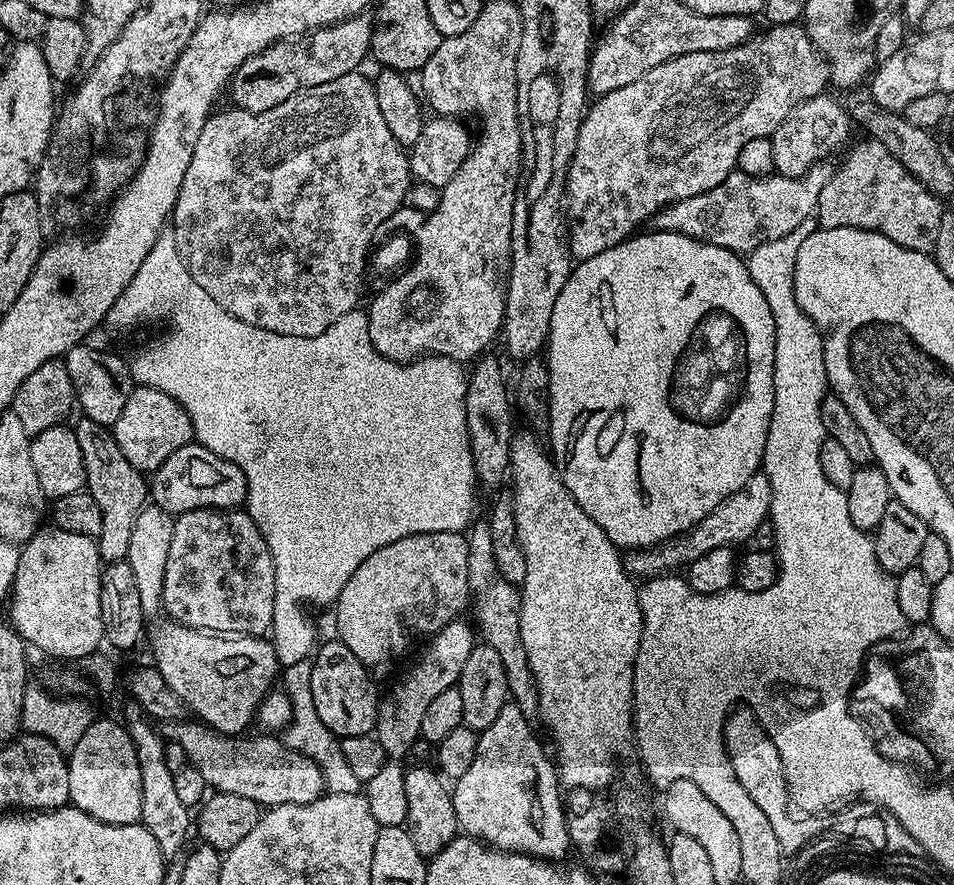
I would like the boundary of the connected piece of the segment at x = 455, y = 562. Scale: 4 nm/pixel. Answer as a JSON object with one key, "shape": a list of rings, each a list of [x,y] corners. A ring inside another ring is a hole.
{"shape":[[[423,532],[422,534],[414,534],[406,538],[398,538],[398,542],[390,542],[390,546],[382,546],[378,550],[374,550],[374,554],[370,554],[370,558],[366,558],[366,562],[362,562],[362,566],[358,566],[358,570],[354,570],[354,574],[350,574],[350,582],[346,582],[346,586],[342,586],[342,594],[338,594],[334,611],[336,611],[336,632],[340,643],[345,644],[358,658],[358,662],[362,662],[362,666],[367,668],[373,674],[379,672],[388,672],[392,668],[392,663],[411,646],[415,640],[423,638],[431,638],[436,632],[442,630],[448,623],[459,621],[465,615],[466,609],[470,604],[468,594],[468,575],[466,574],[466,558],[468,557],[468,537],[464,532]]]}

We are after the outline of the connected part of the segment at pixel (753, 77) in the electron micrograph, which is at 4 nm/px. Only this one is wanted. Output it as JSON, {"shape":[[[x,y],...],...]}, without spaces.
{"shape":[[[773,24],[769,32],[753,34],[745,44],[734,46],[730,50],[717,52],[695,52],[674,56],[670,62],[662,62],[662,66],[654,66],[654,70],[646,70],[638,82],[630,82],[618,90],[610,90],[605,96],[596,96],[585,111],[584,120],[578,130],[578,142],[574,146],[572,161],[568,167],[568,186],[566,189],[566,227],[568,230],[568,249],[572,252],[573,261],[589,260],[594,254],[602,254],[602,250],[610,250],[610,246],[618,246],[629,236],[639,233],[666,206],[682,202],[686,198],[694,198],[694,194],[706,194],[706,190],[714,190],[732,172],[737,171],[738,154],[746,142],[754,142],[754,138],[771,137],[782,122],[804,100],[821,95],[824,87],[829,87],[828,63],[820,51],[810,42],[806,30],[799,24]]]}

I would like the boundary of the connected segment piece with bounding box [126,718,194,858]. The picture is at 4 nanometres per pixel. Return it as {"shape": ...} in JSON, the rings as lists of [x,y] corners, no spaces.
{"shape":[[[139,719],[127,721],[126,724],[128,737],[132,739],[134,746],[134,758],[138,758],[138,774],[142,774],[142,810],[139,823],[143,824],[146,830],[150,830],[154,842],[158,842],[158,850],[162,850],[164,857],[176,858],[185,851],[184,843],[188,840],[188,832],[190,836],[194,828],[194,816],[178,799],[174,773],[166,766],[166,741],[163,735],[151,719]]]}

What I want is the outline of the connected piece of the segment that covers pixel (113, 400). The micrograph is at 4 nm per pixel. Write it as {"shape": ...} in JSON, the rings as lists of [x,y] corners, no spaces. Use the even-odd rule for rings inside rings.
{"shape":[[[84,342],[78,343],[62,357],[66,374],[70,374],[72,395],[87,419],[111,426],[118,422],[118,414],[122,414],[122,406],[126,406],[126,398],[130,398],[132,393],[132,370],[127,359],[123,360],[112,352],[99,352],[96,348],[87,348],[86,345]]]}

